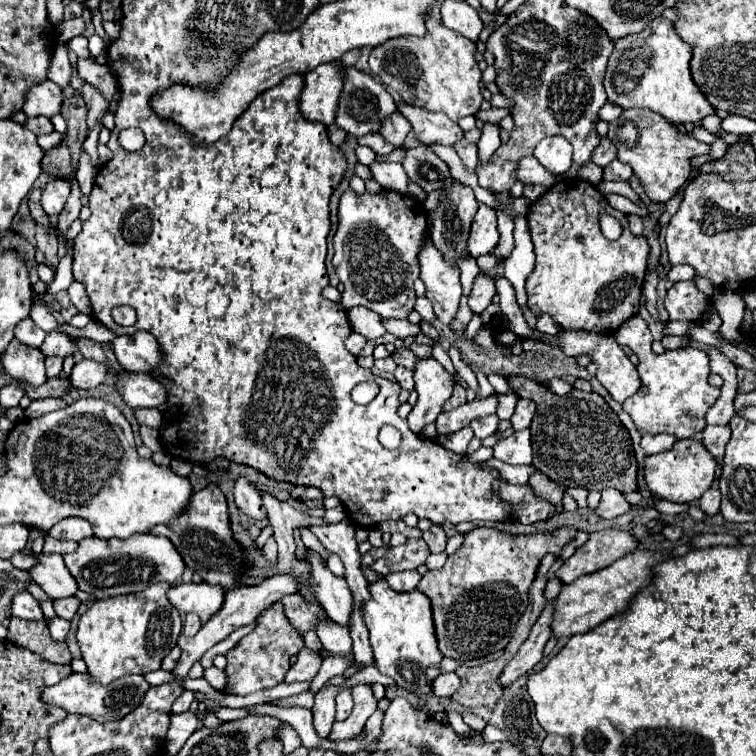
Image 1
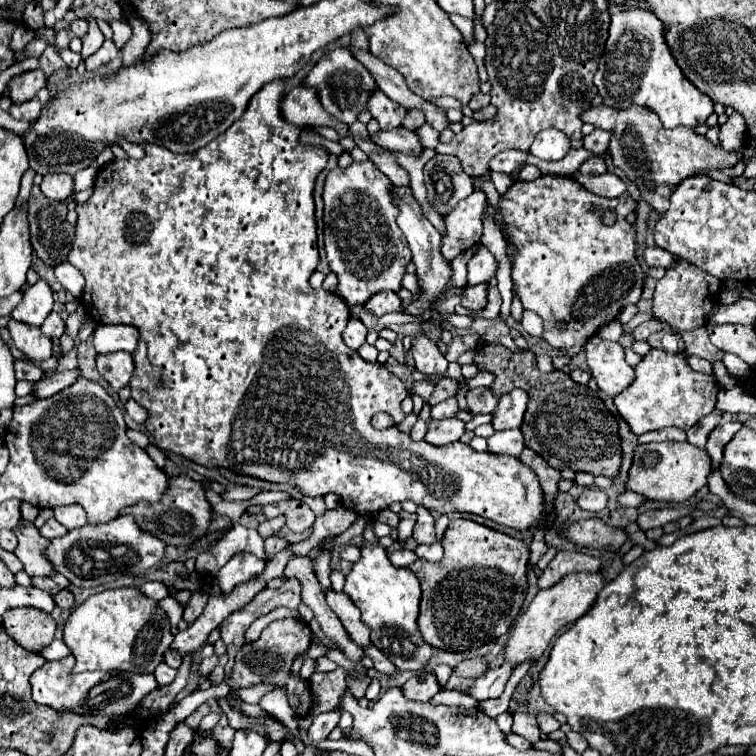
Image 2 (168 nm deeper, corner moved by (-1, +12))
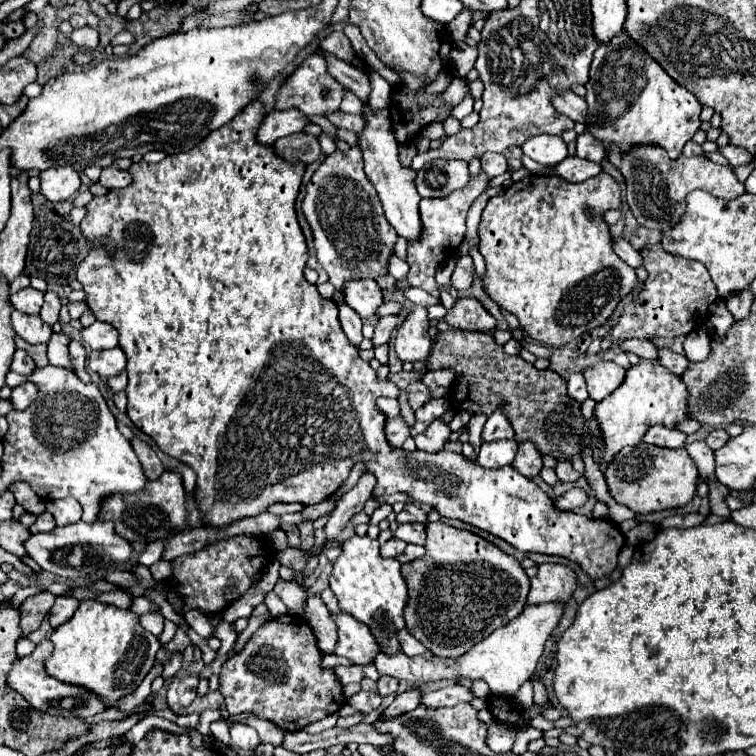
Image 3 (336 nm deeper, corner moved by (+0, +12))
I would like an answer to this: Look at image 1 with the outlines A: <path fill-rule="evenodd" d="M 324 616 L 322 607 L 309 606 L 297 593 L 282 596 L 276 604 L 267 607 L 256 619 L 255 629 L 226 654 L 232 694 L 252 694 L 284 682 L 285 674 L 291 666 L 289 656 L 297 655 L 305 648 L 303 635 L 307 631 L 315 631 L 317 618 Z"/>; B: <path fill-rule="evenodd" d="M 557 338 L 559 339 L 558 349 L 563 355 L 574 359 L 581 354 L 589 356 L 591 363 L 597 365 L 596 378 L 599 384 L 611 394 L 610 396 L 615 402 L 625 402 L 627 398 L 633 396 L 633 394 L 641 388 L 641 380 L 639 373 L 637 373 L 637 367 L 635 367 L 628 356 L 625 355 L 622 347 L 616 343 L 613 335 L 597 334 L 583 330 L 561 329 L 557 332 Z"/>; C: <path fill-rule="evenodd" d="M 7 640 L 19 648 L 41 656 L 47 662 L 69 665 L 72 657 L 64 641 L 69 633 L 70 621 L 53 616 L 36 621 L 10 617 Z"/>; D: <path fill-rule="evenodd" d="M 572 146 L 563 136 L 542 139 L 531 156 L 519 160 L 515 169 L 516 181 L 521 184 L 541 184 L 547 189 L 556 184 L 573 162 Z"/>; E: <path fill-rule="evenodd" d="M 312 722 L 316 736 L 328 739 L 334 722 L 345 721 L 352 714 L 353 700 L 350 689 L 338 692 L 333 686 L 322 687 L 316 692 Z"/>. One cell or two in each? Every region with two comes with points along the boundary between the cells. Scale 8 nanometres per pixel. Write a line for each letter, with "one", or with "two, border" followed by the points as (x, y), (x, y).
A: two, border (278, 600), (284, 615), (302, 636)
B: one
C: two, border (44, 619), (49, 634), (55, 639), (63, 641)
D: two, border (532, 154), (548, 171), (558, 178)
E: two, border (338, 692), (334, 697), (334, 721)

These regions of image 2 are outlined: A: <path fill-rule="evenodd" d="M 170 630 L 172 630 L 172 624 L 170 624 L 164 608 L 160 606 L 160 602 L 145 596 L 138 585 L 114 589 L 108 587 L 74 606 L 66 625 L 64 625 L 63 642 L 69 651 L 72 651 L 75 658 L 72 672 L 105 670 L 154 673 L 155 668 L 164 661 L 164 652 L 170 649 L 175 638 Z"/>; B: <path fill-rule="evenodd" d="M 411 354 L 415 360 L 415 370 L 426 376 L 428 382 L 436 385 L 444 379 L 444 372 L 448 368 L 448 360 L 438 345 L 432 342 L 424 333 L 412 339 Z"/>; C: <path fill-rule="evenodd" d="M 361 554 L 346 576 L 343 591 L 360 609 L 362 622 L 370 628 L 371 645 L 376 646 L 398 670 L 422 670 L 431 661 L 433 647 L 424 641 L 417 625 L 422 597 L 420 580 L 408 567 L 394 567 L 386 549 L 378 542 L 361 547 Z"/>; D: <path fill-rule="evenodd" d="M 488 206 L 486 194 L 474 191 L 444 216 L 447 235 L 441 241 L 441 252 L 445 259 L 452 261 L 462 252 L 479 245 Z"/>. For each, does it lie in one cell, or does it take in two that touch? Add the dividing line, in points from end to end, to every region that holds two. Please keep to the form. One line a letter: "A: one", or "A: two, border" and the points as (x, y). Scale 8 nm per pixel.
A: one
B: one
C: one
D: one

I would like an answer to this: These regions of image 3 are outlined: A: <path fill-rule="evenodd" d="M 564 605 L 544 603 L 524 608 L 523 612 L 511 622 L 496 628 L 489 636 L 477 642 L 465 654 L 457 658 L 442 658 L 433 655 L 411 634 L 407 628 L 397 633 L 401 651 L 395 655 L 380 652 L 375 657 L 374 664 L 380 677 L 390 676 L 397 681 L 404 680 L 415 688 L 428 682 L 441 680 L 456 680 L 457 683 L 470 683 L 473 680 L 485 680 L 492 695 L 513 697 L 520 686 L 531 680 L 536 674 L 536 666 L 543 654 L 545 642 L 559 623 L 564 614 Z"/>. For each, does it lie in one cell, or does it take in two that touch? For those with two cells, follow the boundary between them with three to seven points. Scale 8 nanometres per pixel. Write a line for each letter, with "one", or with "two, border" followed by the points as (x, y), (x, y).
A: two, border (401, 651), (408, 655), (419, 653), (426, 657), (432, 655)

